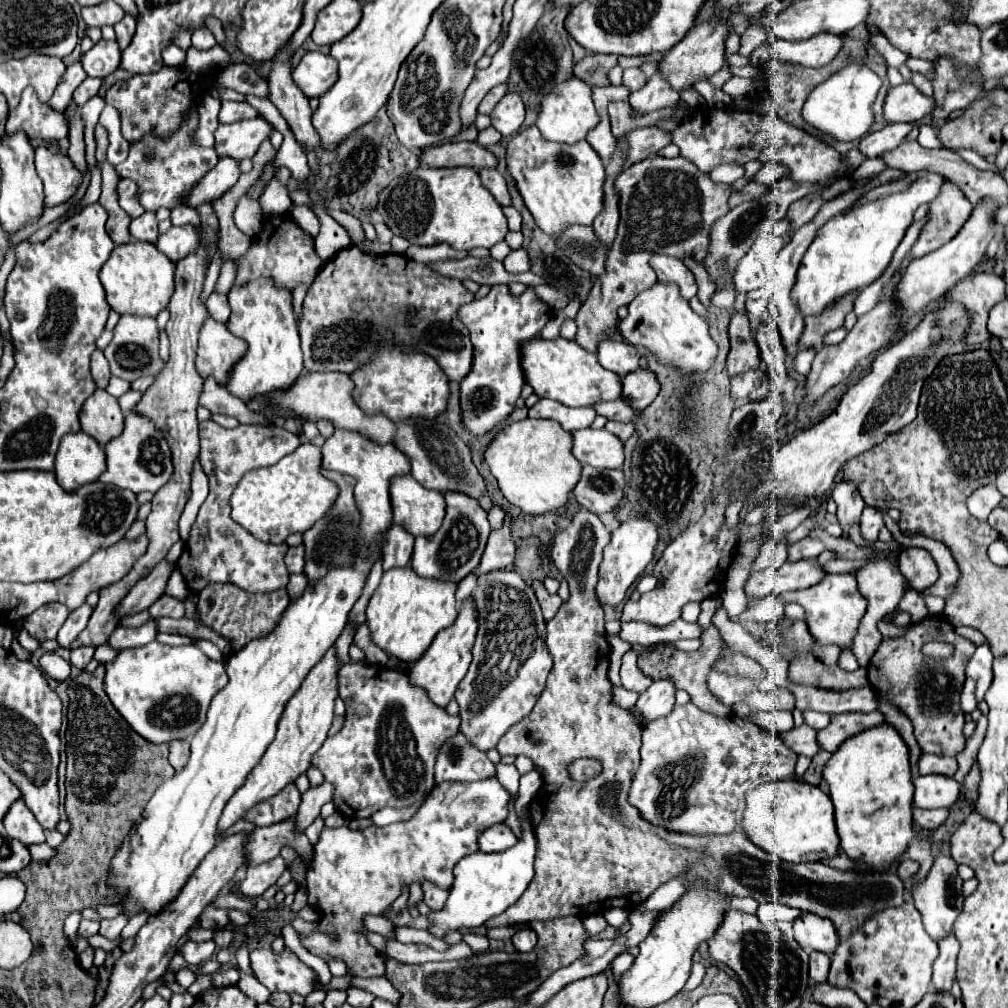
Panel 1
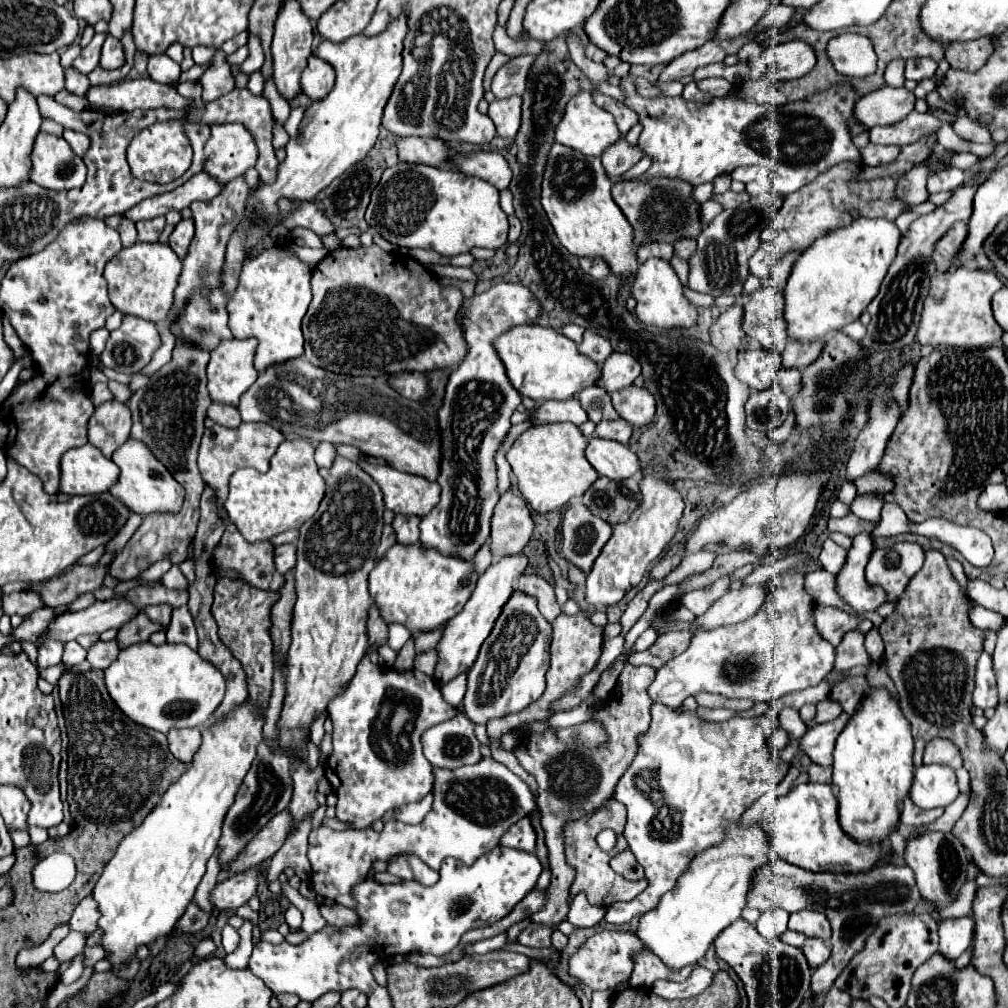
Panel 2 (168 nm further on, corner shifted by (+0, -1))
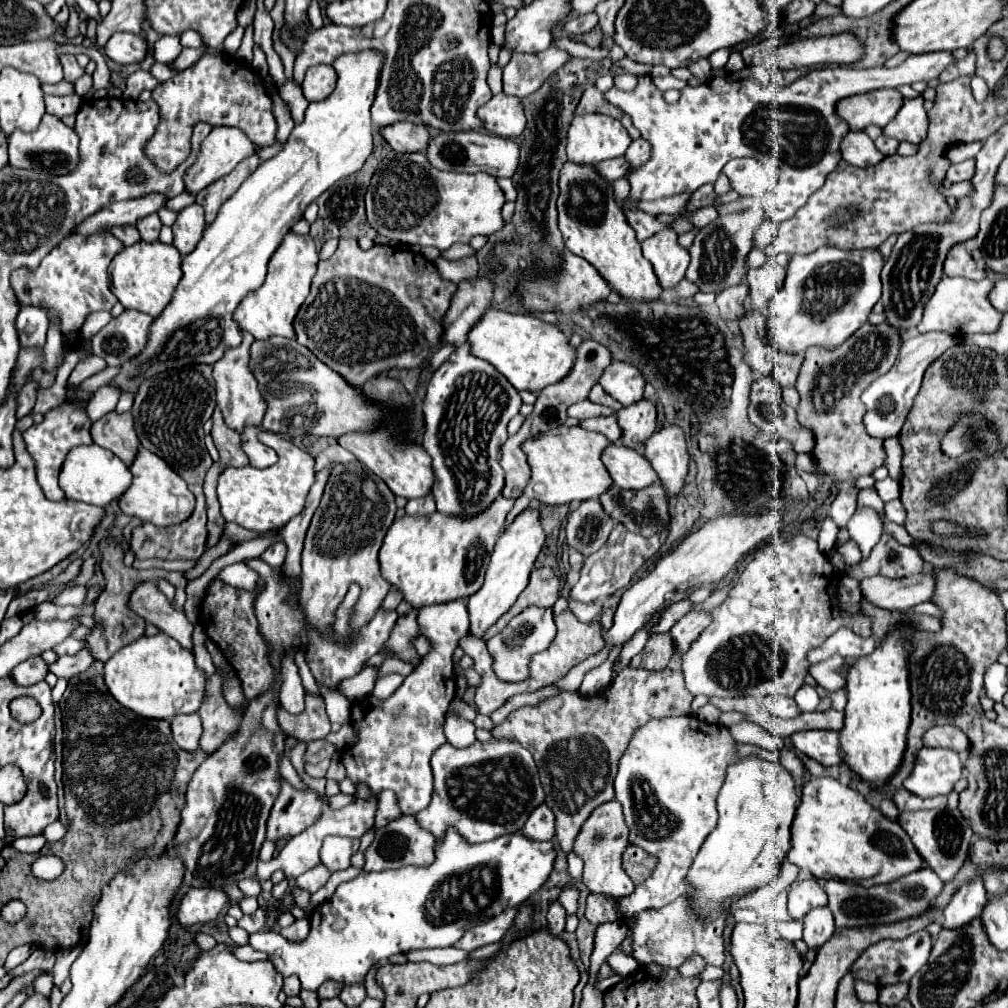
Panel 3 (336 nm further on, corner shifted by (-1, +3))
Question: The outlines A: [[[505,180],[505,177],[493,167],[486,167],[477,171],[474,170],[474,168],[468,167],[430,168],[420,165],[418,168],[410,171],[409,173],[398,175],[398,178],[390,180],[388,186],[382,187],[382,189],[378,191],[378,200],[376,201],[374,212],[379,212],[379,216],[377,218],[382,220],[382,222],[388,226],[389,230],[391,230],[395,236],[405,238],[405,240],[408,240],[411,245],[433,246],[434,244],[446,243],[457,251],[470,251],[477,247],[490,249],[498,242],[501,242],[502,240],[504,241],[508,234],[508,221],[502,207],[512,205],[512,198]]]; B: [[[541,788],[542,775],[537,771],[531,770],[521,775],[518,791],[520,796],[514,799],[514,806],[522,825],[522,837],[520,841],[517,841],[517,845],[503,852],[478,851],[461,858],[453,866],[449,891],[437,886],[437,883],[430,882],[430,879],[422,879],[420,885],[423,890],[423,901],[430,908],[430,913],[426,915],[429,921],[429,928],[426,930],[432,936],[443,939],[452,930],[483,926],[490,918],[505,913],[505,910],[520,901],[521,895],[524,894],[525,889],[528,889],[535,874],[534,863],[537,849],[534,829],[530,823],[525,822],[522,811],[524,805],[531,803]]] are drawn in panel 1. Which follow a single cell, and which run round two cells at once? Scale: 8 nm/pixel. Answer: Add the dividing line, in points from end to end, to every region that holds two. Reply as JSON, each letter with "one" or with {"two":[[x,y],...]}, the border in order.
{"A":{"two":[[478,171],[482,185],[501,207]]},"B":{"two":[[447,891],[443,905],[438,909],[430,909]]}}

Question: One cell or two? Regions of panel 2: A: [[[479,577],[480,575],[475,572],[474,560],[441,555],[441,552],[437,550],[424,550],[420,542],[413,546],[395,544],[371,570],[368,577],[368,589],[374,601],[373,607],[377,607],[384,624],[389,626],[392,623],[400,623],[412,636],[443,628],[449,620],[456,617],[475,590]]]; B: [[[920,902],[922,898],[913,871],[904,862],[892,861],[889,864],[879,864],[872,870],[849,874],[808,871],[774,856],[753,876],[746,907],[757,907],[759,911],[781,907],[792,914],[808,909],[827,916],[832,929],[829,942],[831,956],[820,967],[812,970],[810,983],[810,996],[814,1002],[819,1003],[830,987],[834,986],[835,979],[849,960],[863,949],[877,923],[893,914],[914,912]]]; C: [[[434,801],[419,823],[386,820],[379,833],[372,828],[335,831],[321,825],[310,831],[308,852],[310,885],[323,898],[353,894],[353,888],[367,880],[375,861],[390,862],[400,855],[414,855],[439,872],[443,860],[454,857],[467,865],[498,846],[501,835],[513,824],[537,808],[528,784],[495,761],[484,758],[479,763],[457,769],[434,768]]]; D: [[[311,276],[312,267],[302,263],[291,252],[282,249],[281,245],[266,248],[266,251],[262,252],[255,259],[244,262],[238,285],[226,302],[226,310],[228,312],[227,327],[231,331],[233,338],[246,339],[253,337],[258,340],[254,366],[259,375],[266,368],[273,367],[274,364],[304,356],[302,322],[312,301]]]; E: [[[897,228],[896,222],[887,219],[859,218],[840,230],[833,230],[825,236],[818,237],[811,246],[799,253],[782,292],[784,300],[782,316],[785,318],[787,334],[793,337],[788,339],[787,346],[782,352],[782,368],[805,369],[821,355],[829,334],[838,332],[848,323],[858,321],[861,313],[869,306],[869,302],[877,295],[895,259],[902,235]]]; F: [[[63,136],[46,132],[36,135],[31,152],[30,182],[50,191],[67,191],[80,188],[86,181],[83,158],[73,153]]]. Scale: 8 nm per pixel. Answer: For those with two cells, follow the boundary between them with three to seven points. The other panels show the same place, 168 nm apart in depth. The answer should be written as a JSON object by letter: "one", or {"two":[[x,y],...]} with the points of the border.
{"A":"one","B":"one","C":"one","D":"one","E":{"two":[[793,339],[799,341],[824,339]]},"F":"one"}

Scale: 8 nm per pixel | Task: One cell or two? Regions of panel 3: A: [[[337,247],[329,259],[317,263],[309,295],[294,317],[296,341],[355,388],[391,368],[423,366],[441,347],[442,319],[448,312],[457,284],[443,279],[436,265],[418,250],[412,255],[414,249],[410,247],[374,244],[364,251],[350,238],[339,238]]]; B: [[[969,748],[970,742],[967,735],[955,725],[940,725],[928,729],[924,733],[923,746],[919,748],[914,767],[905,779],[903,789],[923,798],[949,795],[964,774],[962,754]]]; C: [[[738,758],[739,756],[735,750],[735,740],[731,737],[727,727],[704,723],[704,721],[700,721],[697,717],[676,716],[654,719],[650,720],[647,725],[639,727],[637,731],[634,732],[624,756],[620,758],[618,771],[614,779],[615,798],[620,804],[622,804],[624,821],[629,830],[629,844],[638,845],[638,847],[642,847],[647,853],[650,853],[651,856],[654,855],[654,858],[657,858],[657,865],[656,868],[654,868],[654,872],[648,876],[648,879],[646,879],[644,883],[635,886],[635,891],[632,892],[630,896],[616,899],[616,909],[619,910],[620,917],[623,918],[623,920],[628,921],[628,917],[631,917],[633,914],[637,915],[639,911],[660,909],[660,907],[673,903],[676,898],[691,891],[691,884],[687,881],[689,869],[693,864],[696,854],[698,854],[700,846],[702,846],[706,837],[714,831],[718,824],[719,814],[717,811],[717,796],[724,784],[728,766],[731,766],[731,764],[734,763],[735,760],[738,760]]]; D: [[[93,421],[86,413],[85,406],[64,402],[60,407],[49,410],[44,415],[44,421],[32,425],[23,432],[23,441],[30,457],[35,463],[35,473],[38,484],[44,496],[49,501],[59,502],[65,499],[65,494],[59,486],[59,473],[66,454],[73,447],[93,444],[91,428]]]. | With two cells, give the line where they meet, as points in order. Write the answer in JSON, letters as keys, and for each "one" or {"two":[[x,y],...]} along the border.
{"A":"one","B":{"two":[[923,746],[944,746],[957,751],[961,755]]},"C":"one","D":"one"}

